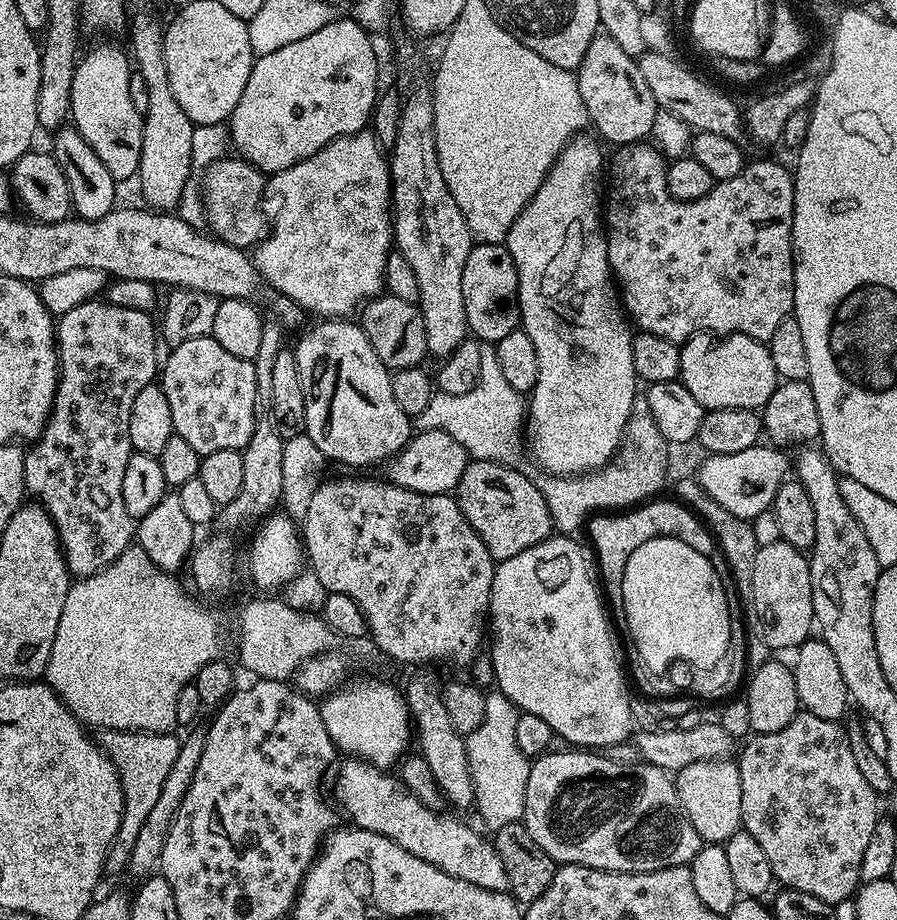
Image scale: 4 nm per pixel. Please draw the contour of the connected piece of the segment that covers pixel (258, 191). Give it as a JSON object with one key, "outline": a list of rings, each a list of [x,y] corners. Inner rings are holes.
{"outline":[[[239,158],[216,160],[203,169],[204,181],[198,187],[204,197],[204,214],[211,235],[235,248],[255,249],[268,235],[270,220],[260,209],[266,196],[266,176]],[[212,227],[212,228],[211,228]]]}

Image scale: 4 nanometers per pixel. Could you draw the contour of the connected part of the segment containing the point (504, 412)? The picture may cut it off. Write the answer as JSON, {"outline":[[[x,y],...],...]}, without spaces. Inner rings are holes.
{"outline":[[[481,343],[482,374],[478,386],[470,394],[446,394],[437,391],[429,405],[418,417],[423,430],[442,430],[467,450],[474,460],[494,460],[497,464],[519,465],[522,433],[526,428],[526,400],[514,386],[506,383],[502,370],[498,370],[496,350],[491,343]]]}

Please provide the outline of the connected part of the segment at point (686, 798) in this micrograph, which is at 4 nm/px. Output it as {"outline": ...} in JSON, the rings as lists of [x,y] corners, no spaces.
{"outline":[[[728,758],[694,762],[681,772],[675,773],[674,783],[680,808],[694,826],[694,830],[698,830],[701,841],[723,844],[735,832],[741,831],[742,778],[739,763]]]}

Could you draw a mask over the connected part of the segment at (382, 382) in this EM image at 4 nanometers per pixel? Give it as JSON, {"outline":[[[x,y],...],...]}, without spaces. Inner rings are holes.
{"outline":[[[324,318],[313,328],[307,328],[299,333],[300,341],[294,345],[298,374],[302,378],[302,394],[306,398],[305,433],[318,446],[325,461],[337,460],[348,468],[383,465],[398,455],[414,435],[413,421],[394,398],[393,373],[380,361],[378,354],[374,354],[374,346],[370,346],[359,323],[348,318]]]}

